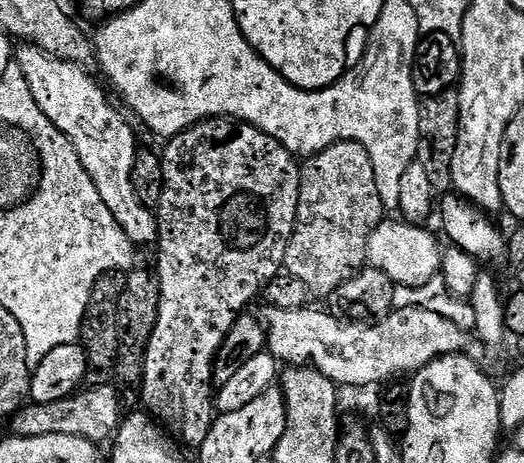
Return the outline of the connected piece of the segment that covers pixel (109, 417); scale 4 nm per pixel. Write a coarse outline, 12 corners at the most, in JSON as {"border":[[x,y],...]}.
{"border":[[110,386],[23,405],[17,437],[113,439],[123,417]]}

